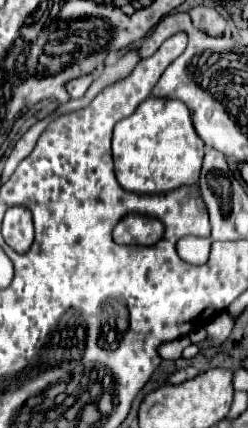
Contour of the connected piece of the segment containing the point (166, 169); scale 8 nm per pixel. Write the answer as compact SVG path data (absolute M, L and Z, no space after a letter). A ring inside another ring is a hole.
M155 97L145 99L131 117L115 125L113 161L119 185L137 195L159 195L195 185L203 163L203 141L199 141L199 135L191 125L187 105Z

